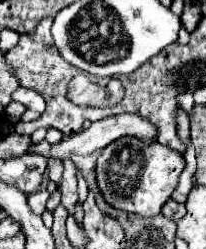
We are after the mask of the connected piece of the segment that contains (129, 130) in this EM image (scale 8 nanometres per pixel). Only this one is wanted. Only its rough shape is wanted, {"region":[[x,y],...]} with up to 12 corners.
{"region":[[139,115],[95,121],[51,149],[53,157],[89,155],[121,137],[157,141]]}

